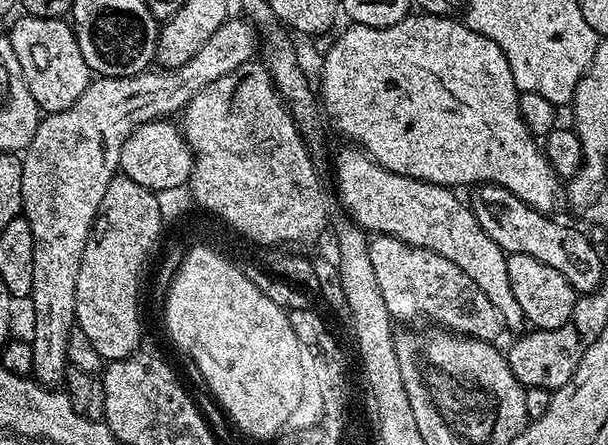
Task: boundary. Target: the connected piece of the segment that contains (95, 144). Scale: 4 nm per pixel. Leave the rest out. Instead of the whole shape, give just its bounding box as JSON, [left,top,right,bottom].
[21,17,259,387]

